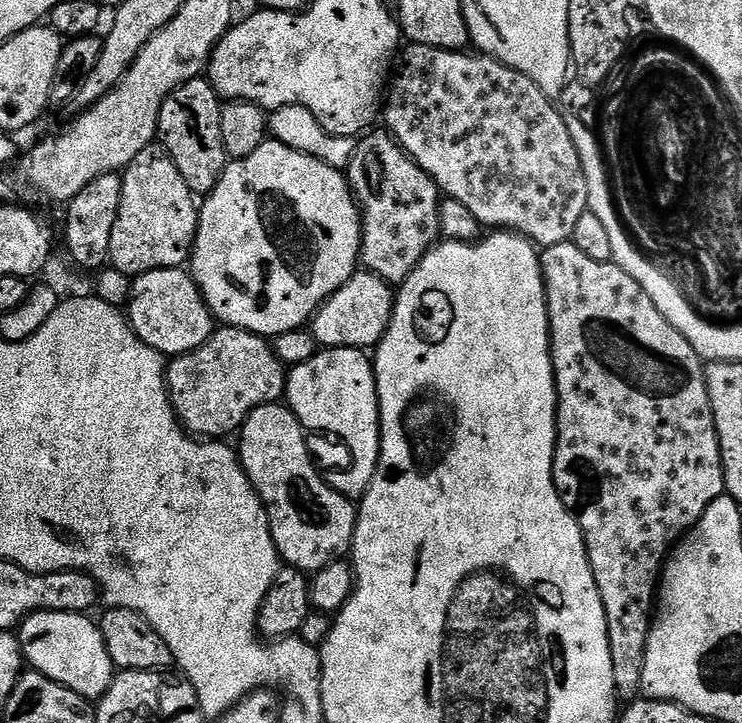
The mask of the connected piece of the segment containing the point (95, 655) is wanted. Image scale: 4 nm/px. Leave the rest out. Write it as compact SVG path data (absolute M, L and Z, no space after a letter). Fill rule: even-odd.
M36 612L18 625L20 651L27 667L56 684L74 690L82 699L99 701L112 684L114 665L99 623L83 612Z

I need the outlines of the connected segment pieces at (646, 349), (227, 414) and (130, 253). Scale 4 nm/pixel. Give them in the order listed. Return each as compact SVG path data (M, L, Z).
M569 242L543 249L540 252L540 269L548 303L548 330L552 338L552 369L556 379L556 456L552 460L552 481L566 510L576 517L584 535L590 570L594 574L598 594L606 610L606 626L610 642L610 658L614 662L616 694L621 701L631 702L641 695L642 662L646 654L648 632L652 629L654 597L658 592L665 559L684 533L696 525L698 518L702 518L706 506L710 506L714 498L723 496L726 492L722 450L718 442L718 430L704 377L706 364L696 353L694 346L690 346L688 339L678 334L678 330L674 330L674 326L670 326L666 318L662 318L658 306L650 302L650 294L642 290L640 282L633 278L627 267L615 262L610 264L594 262L594 258L582 254L578 246Z
M220 326L198 350L177 356L167 365L168 397L172 409L185 432L196 438L228 438L244 425L244 420L258 406L284 400L284 386L288 381L286 365L276 356L275 347L265 337L241 328Z
M154 142L146 150L142 150L142 154L138 154L138 158L134 158L134 162L130 162L122 173L122 202L118 218L114 222L114 234L110 234L108 258L111 267L130 278L135 278L150 270L187 265L196 241L199 221L198 204L190 186L186 186L186 178L178 174L178 166L174 166L174 162L163 147Z

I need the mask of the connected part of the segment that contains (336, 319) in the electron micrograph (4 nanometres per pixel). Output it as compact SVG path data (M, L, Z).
M357 270L345 284L325 300L310 321L312 337L321 349L375 349L388 329L394 303L393 289L373 272Z

